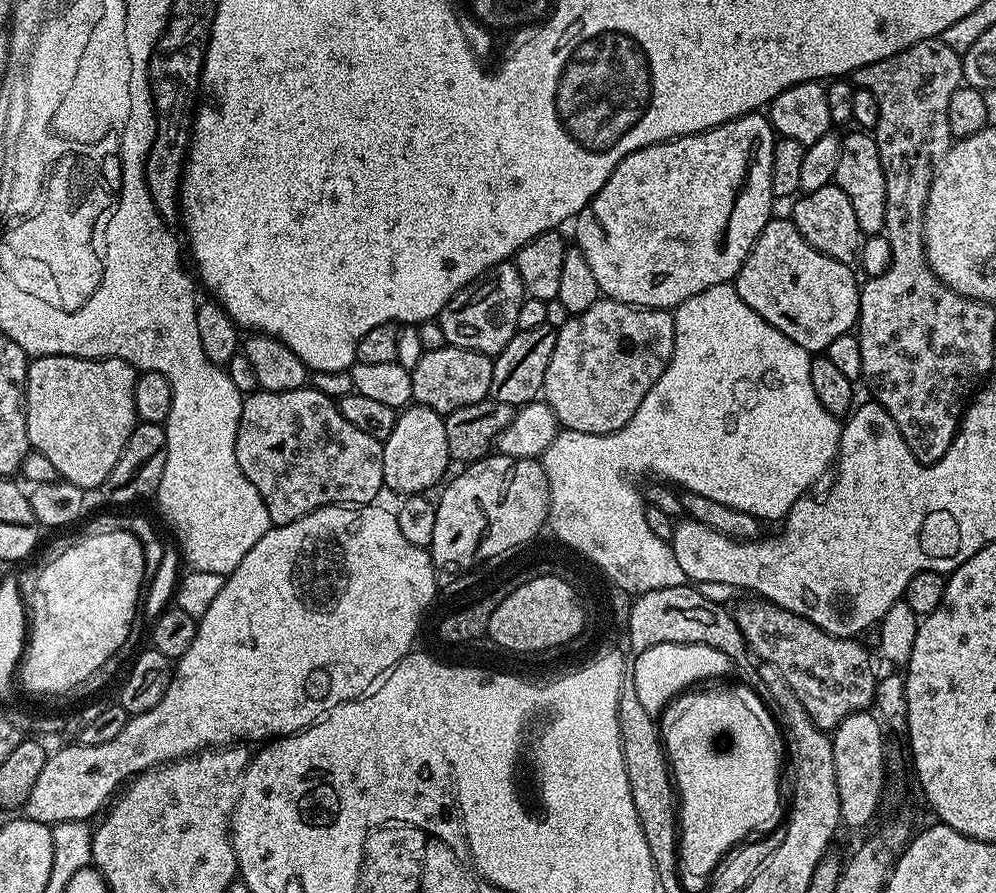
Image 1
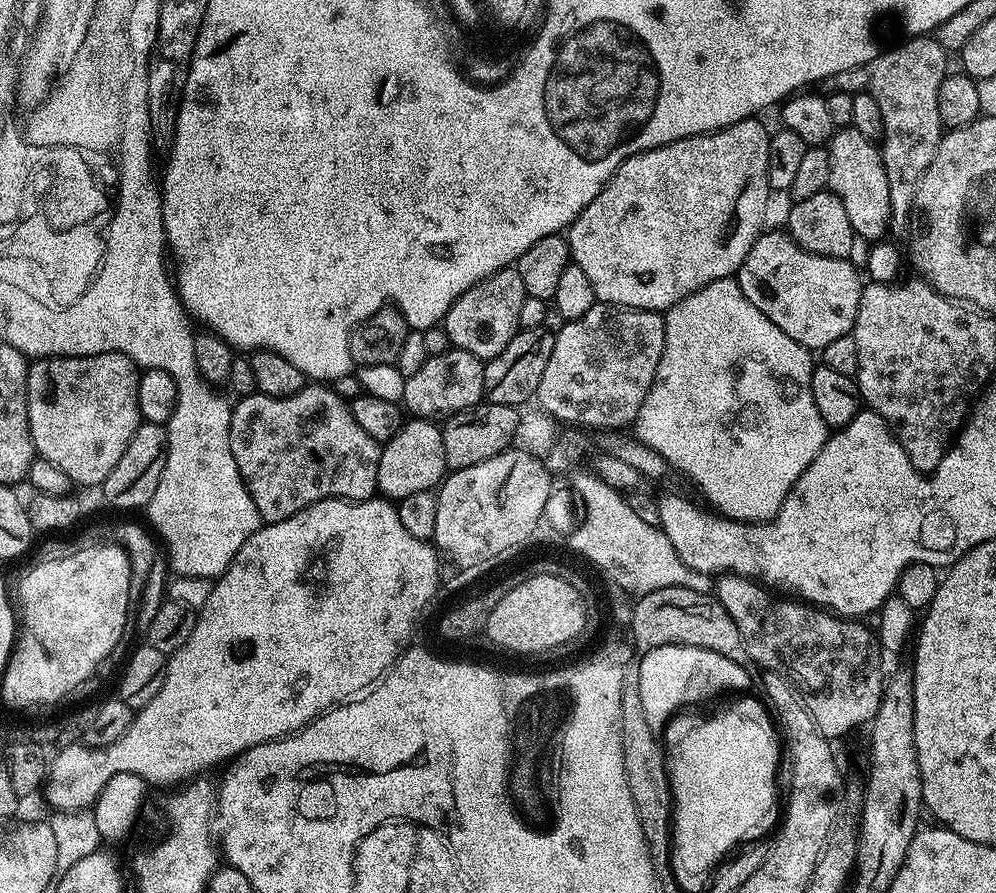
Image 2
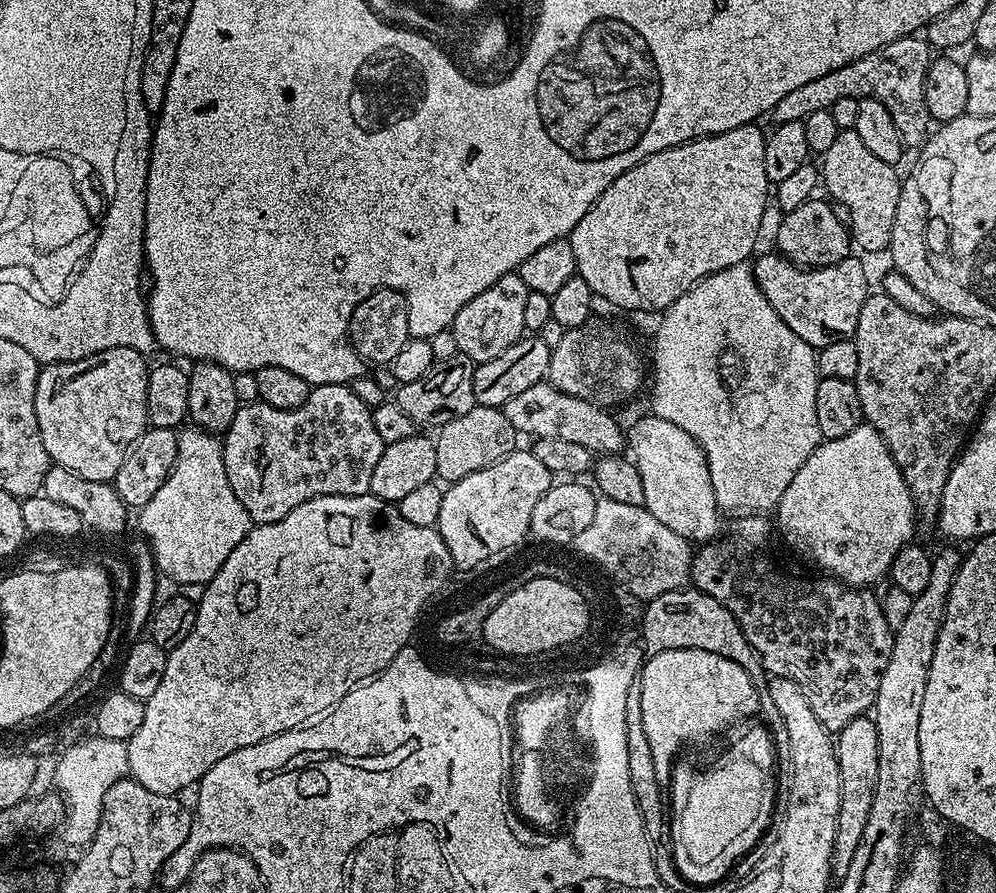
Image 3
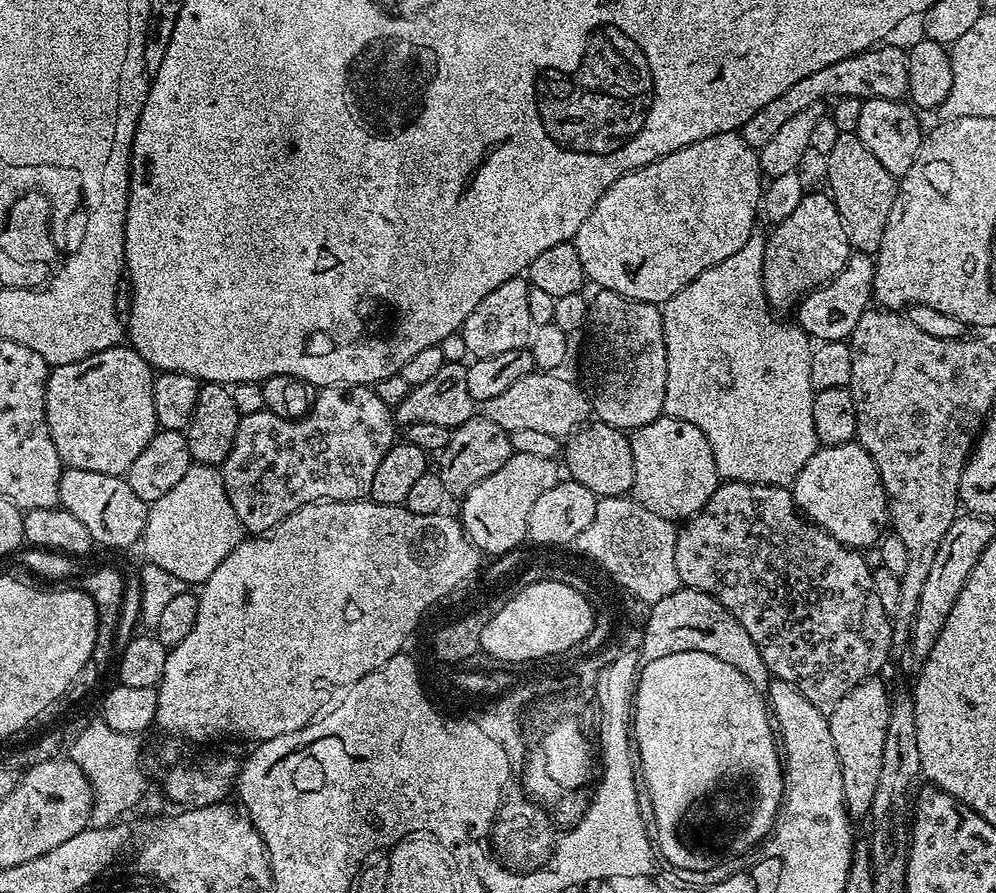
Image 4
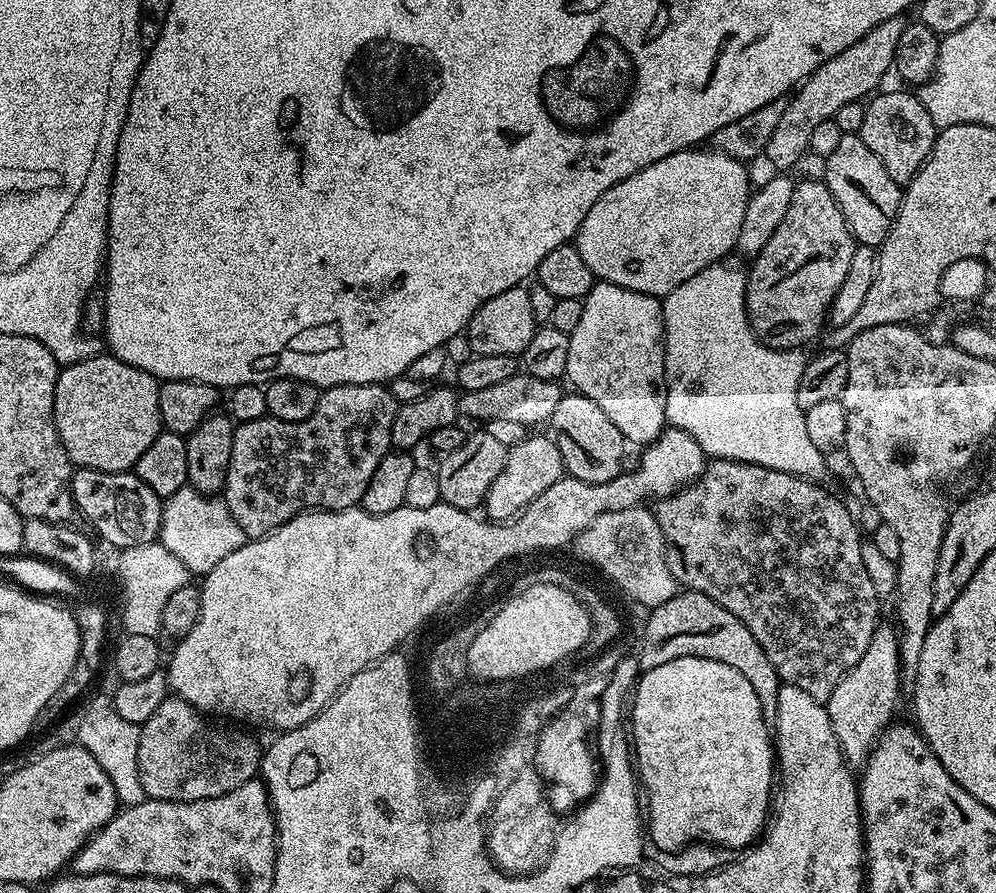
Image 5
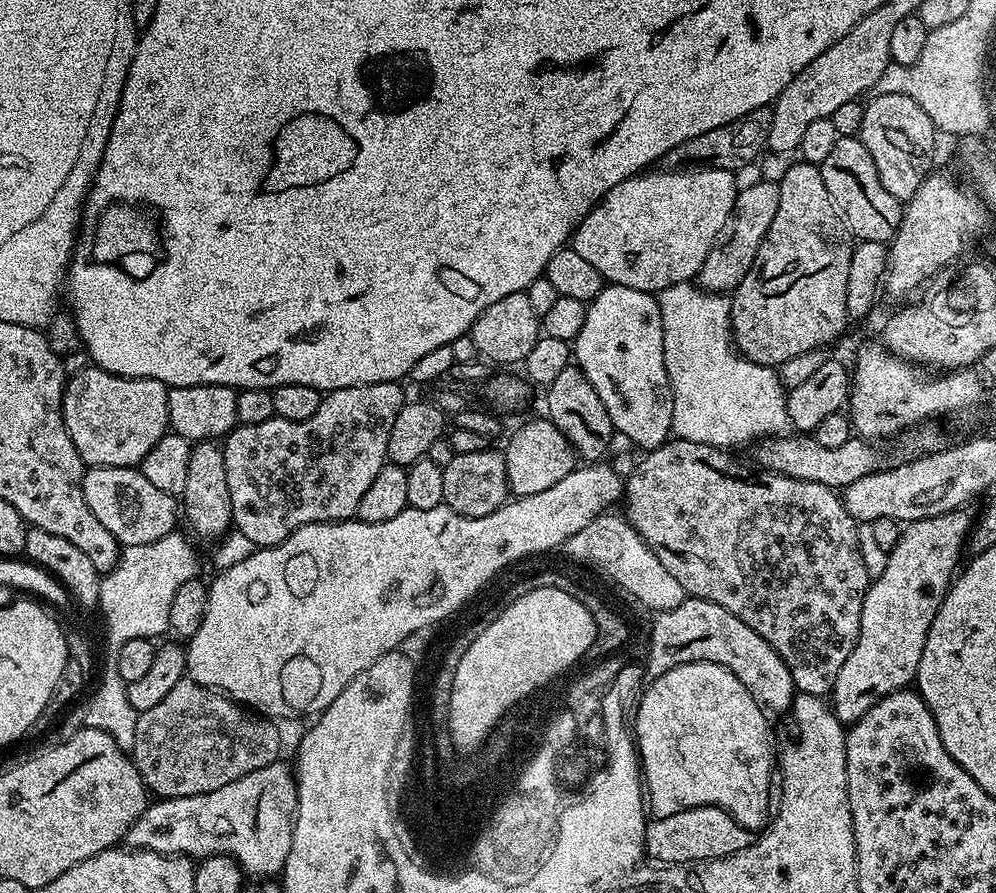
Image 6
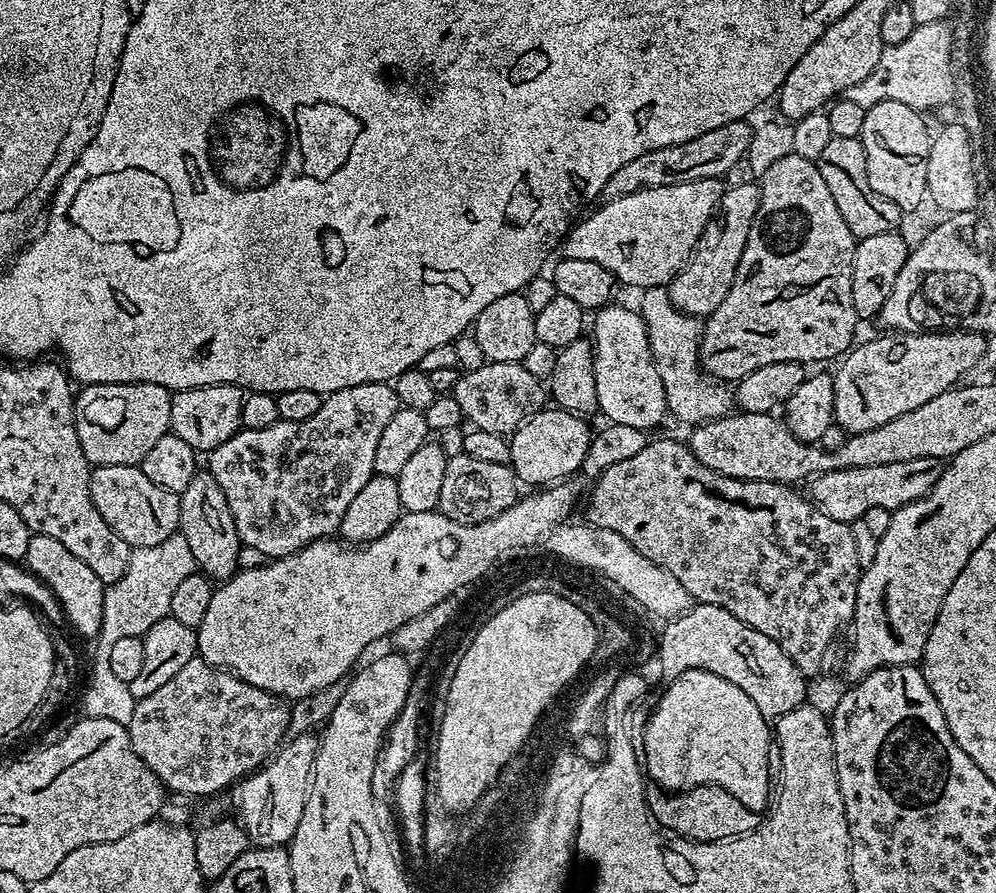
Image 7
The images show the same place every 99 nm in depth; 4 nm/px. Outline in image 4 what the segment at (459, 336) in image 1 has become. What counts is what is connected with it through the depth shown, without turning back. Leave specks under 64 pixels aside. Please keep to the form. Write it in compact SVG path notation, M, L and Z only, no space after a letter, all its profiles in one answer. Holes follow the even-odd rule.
M523 275L515 276L502 282L498 290L490 290L490 294L486 294L486 298L474 306L470 318L466 318L459 330L466 342L469 357L477 360L494 358L494 354L502 354L506 350L529 347L534 327L527 306L529 287Z

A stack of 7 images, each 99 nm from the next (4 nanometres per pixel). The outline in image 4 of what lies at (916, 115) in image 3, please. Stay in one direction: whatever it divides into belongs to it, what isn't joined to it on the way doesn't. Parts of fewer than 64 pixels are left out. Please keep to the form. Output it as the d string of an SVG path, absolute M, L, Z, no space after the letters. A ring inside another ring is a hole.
M884 42L867 52L859 52L857 56L846 58L842 62L834 62L823 70L817 70L810 74L810 78L801 78L790 86L790 90L778 94L774 102L766 102L750 122L746 122L742 129L744 141L752 148L759 149L774 138L774 134L794 114L806 110L806 106L824 104L833 98L842 96L857 96L860 100L873 100L874 98L886 98L887 100L904 100L908 96L908 83L910 82L910 70L908 69L908 53L902 47L895 48L892 42Z

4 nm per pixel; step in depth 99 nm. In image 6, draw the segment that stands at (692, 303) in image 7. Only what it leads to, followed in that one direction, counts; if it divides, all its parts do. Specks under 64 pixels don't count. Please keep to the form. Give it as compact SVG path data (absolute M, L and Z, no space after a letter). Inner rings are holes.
M756 178L753 184L739 189L732 207L730 231L723 242L706 254L706 262L702 262L702 270L698 277L699 287L706 292L731 294L746 278L746 270L754 266L754 254L758 254L758 246L762 246L762 238L766 238L766 230L770 230L770 222L774 222L774 210L778 210L779 183Z

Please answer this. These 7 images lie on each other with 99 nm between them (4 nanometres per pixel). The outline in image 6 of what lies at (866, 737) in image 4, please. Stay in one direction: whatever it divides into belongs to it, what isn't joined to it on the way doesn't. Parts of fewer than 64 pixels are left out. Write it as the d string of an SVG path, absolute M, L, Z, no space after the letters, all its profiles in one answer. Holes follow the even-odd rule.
M968 510L938 514L934 518L905 523L901 527L898 542L887 553L886 570L875 576L864 592L858 642L854 650L850 650L850 658L842 662L838 678L834 678L830 707L841 724L851 726L855 720L862 718L862 714L866 714L866 710L870 710L870 706L877 704L882 696L907 689L915 681L918 662L922 662L922 650L926 646L926 634L942 606L944 595L951 588L952 581L961 567L960 555L963 554L964 548L966 552L966 545L974 527L974 516L966 511Z

